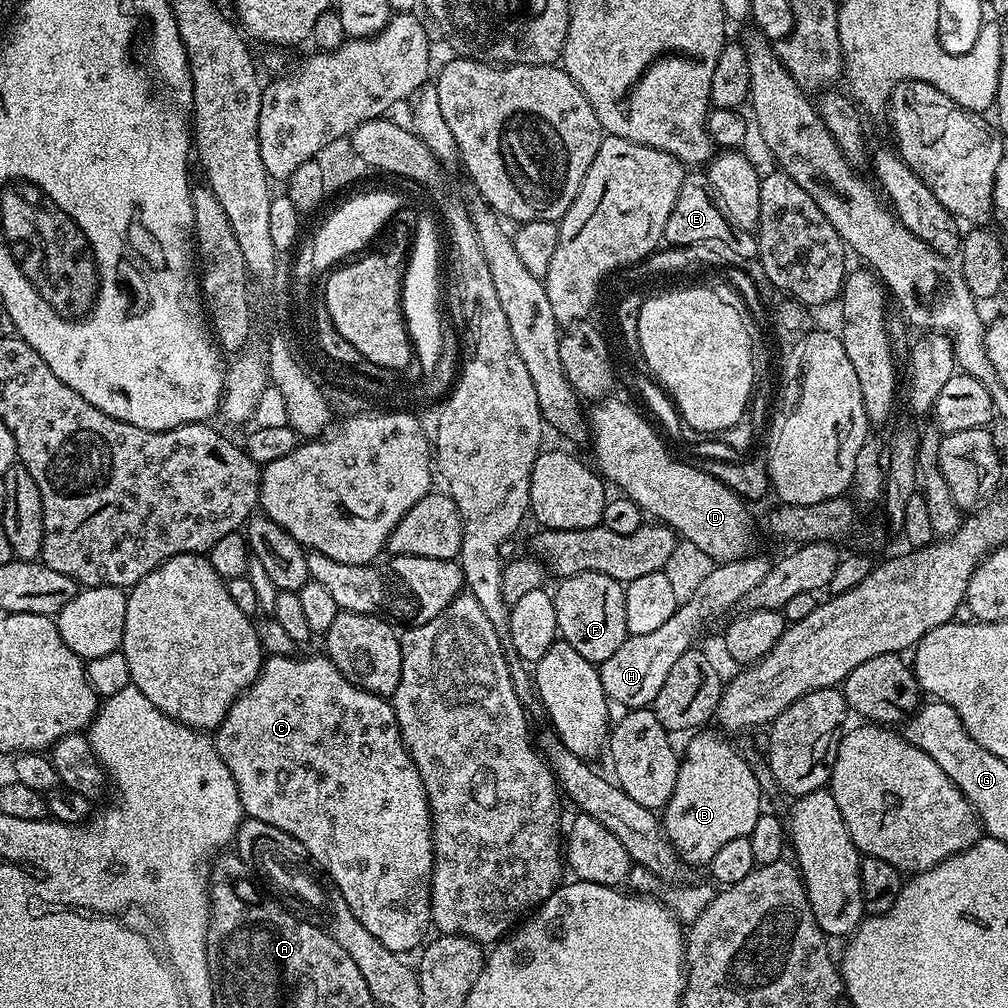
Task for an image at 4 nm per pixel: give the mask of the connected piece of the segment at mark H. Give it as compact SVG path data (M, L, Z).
M749 555L743 560L725 560L719 566L710 570L710 574L699 584L698 590L689 600L677 607L670 622L664 623L660 629L650 634L629 636L606 658L606 662L599 664L602 690L608 695L613 705L621 704L621 709L647 708L655 700L658 690L662 690L662 682L666 682L666 674L674 667L674 662L682 658L689 648L697 643L696 635L711 622L715 616L730 608L735 609L762 578L766 578L770 567L770 560L764 556Z

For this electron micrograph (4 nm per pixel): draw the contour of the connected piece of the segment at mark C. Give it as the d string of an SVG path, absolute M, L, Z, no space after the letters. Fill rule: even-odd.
M299 655L294 656L268 656L260 667L258 678L248 691L241 694L230 706L226 718L215 729L214 739L216 749L226 762L226 770L234 778L238 786L238 798L244 808L245 817L253 816L258 822L270 822L270 826L278 826L278 830L286 830L308 851L309 857L316 860L324 867L324 872L336 883L340 891L339 899L348 904L354 917L378 938L386 946L387 950L394 953L407 954L411 948L419 949L425 943L432 924L432 907L430 906L430 894L432 893L432 815L426 798L426 790L422 786L422 778L414 766L414 762L408 757L408 747L404 745L404 739L400 733L400 727L396 721L396 715L391 703L383 696L375 696L350 682L334 666L327 655L312 656L309 660L300 660Z

